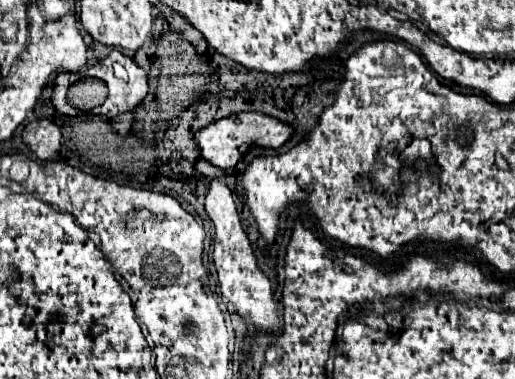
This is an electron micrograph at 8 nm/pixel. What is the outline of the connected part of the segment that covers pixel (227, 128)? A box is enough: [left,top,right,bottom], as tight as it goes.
[196,112,294,170]

